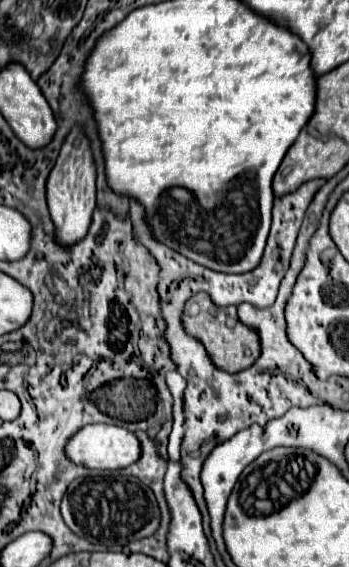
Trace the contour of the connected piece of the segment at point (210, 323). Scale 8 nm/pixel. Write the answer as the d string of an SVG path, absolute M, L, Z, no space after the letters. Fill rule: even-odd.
M194 294L182 312L182 326L186 330L186 334L190 334L192 338L200 340L212 360L212 364L224 372L236 374L246 370L248 366L254 364L254 360L260 354L260 346L258 346L258 334L254 334L248 326L238 322L236 316L236 308L218 308L210 302L208 294Z

